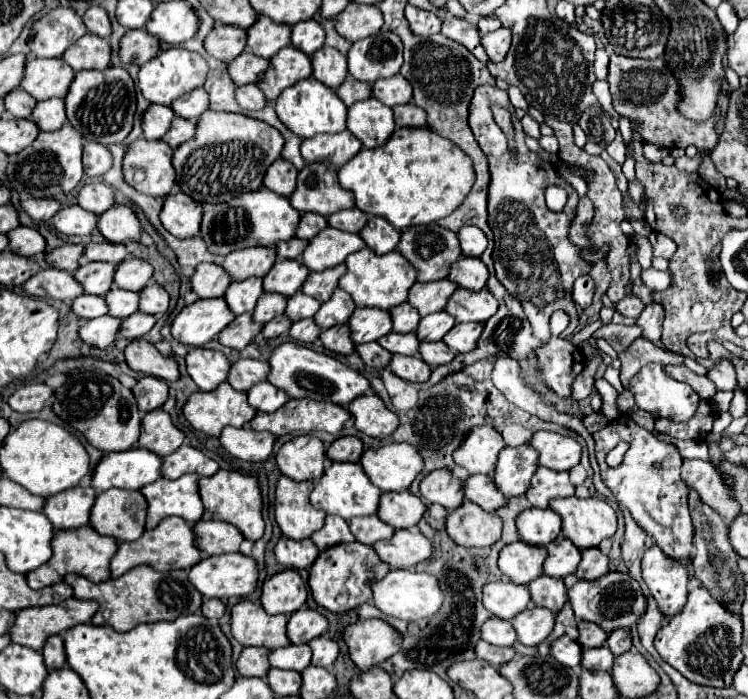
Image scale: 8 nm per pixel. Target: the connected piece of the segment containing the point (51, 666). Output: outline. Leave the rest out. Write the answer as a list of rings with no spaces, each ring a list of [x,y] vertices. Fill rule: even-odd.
[[[53,636],[45,642],[43,646],[43,658],[45,658],[45,666],[47,670],[55,670],[55,668],[63,668],[67,666],[67,656],[65,656],[65,646],[63,646],[63,638],[61,636]]]

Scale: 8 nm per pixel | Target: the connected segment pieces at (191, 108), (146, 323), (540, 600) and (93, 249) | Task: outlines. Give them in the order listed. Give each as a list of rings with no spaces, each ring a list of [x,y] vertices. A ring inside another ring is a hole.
[[[195,88],[189,96],[185,98],[177,98],[173,104],[171,104],[173,112],[181,118],[187,118],[187,120],[197,120],[207,108],[209,108],[209,102],[207,102],[207,92],[203,88]]]
[[[137,312],[137,314],[131,314],[129,318],[123,320],[119,332],[121,332],[121,336],[127,338],[127,340],[137,340],[137,338],[145,336],[145,334],[155,326],[155,322],[157,322],[155,316]]]
[[[539,576],[537,580],[533,580],[529,584],[529,592],[531,592],[531,600],[537,606],[545,606],[551,612],[559,612],[563,608],[563,604],[567,602],[567,588],[565,582],[553,576]]]
[[[101,242],[101,244],[87,244],[85,248],[85,260],[103,260],[111,264],[119,264],[129,256],[129,250],[123,244],[111,244],[111,242]]]

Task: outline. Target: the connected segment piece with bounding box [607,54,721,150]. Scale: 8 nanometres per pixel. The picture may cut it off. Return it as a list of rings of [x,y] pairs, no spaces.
[[[611,54],[609,76],[607,82],[611,86],[613,108],[617,114],[627,116],[629,120],[639,120],[639,132],[645,142],[663,146],[663,148],[687,148],[695,144],[699,150],[709,150],[717,144],[717,122],[721,118],[721,106],[717,104],[715,114],[707,122],[695,122],[683,118],[679,114],[679,82],[675,82],[675,74],[667,70],[663,58],[657,60],[635,60],[619,54]]]

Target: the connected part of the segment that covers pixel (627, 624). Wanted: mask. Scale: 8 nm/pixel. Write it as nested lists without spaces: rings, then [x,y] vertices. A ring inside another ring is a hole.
[[[619,570],[607,572],[605,576],[593,580],[593,582],[577,580],[569,588],[569,602],[573,606],[573,612],[575,612],[577,620],[595,622],[607,634],[613,632],[615,628],[631,628],[647,610],[647,600],[641,592],[639,582],[633,580],[629,574],[623,574]]]

